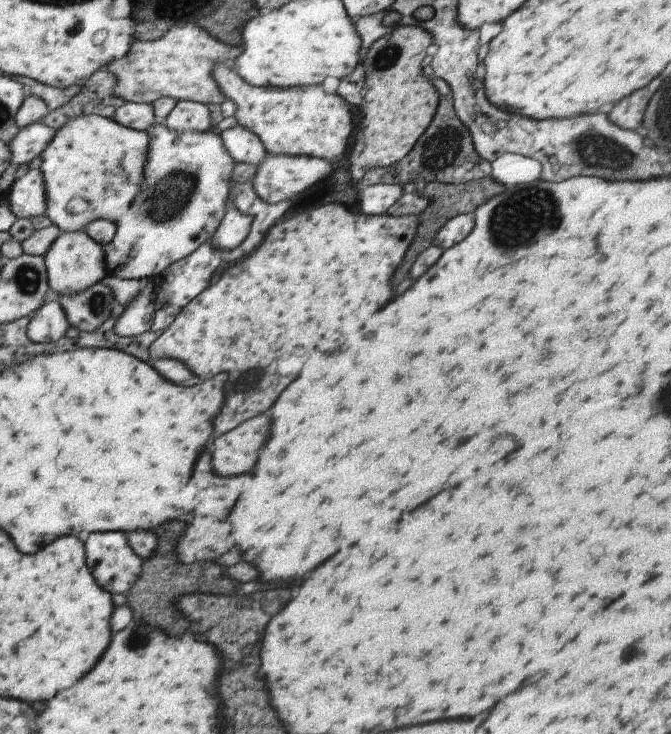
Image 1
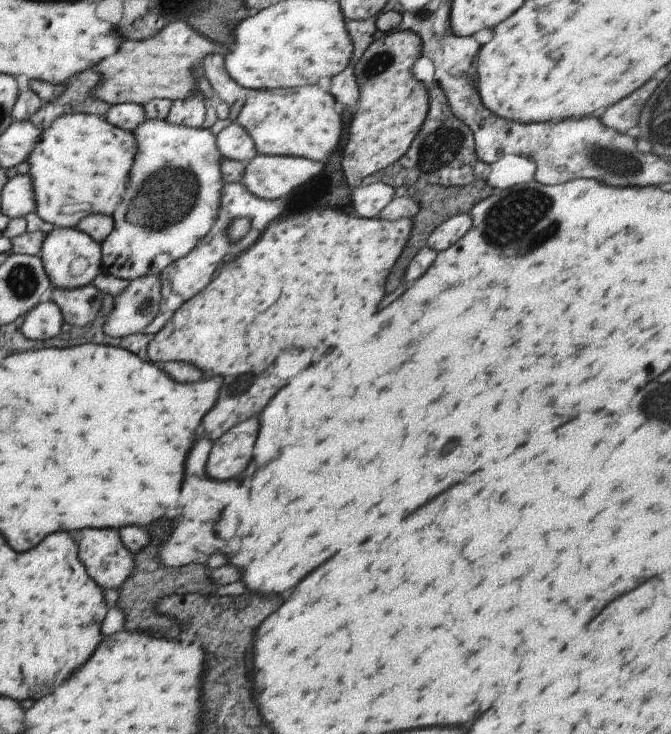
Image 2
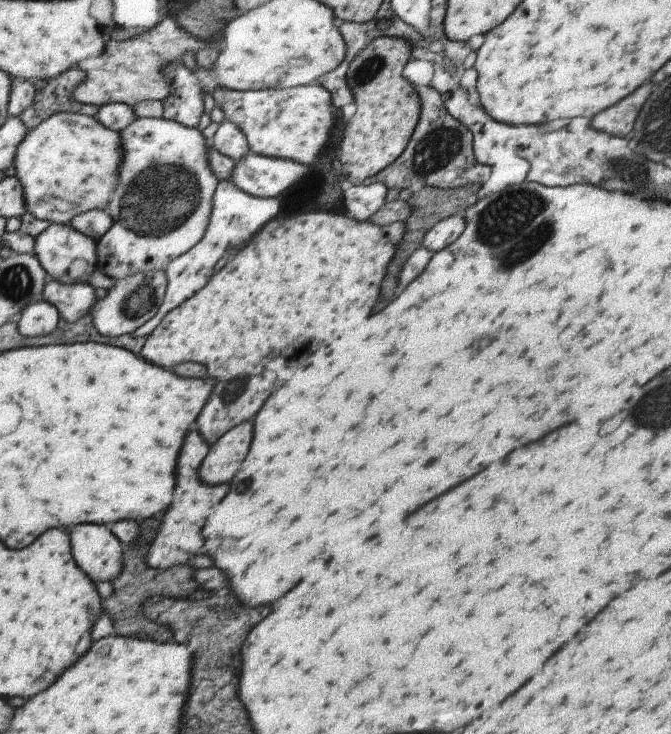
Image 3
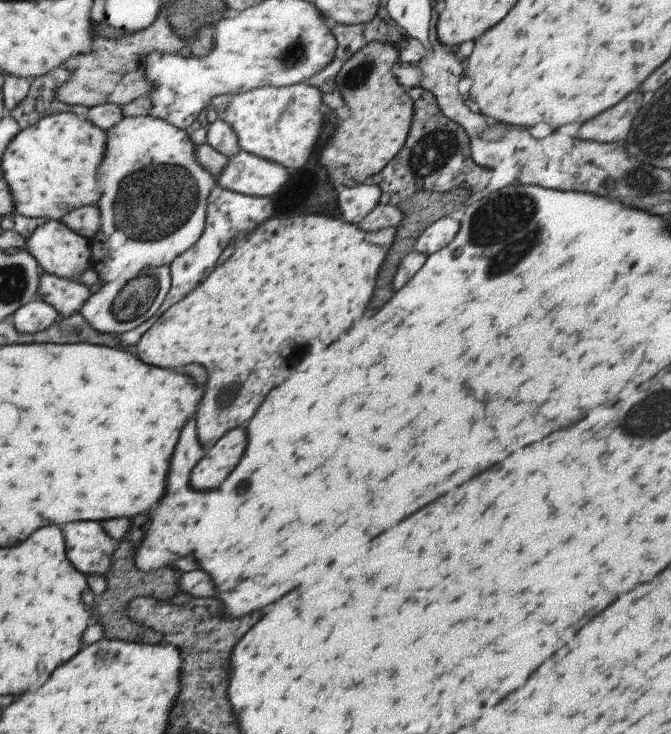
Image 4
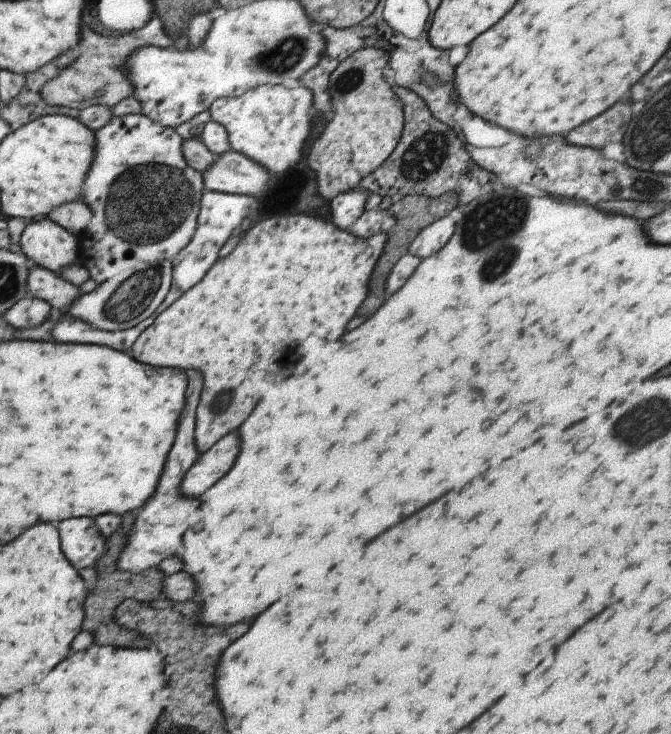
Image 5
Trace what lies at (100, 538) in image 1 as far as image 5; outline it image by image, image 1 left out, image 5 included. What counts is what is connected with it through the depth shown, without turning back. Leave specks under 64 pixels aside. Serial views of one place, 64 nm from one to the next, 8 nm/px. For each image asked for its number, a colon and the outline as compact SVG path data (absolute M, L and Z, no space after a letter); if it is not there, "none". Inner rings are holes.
2: M83 530L77 546L77 558L85 566L87 578L101 590L117 590L133 570L131 552L119 540L117 530Z
3: M75 526L69 534L69 552L75 562L75 566L91 580L91 582L109 582L115 580L121 574L123 568L123 544L117 542L117 538L111 534L107 526Z
4: M99 522L65 524L63 540L67 560L85 578L87 574L97 574L101 578L109 570L111 556L119 544L103 532Z
5: M73 518L57 524L59 546L73 570L93 568L93 564L107 552L107 542L95 528L91 518Z

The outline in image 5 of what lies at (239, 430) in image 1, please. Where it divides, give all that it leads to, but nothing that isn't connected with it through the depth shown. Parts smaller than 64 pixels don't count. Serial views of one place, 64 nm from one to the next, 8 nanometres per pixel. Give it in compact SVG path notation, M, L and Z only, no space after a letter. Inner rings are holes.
M229 432L189 466L183 482L179 484L181 492L185 496L199 498L231 468L237 452L239 452L239 438L235 432Z

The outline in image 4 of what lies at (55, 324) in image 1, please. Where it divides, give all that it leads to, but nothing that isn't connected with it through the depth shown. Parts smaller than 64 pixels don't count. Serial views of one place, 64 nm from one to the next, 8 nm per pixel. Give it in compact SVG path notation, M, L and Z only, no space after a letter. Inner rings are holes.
M43 300L27 302L11 314L11 322L17 334L35 334L47 330L55 322L55 318L57 312Z

